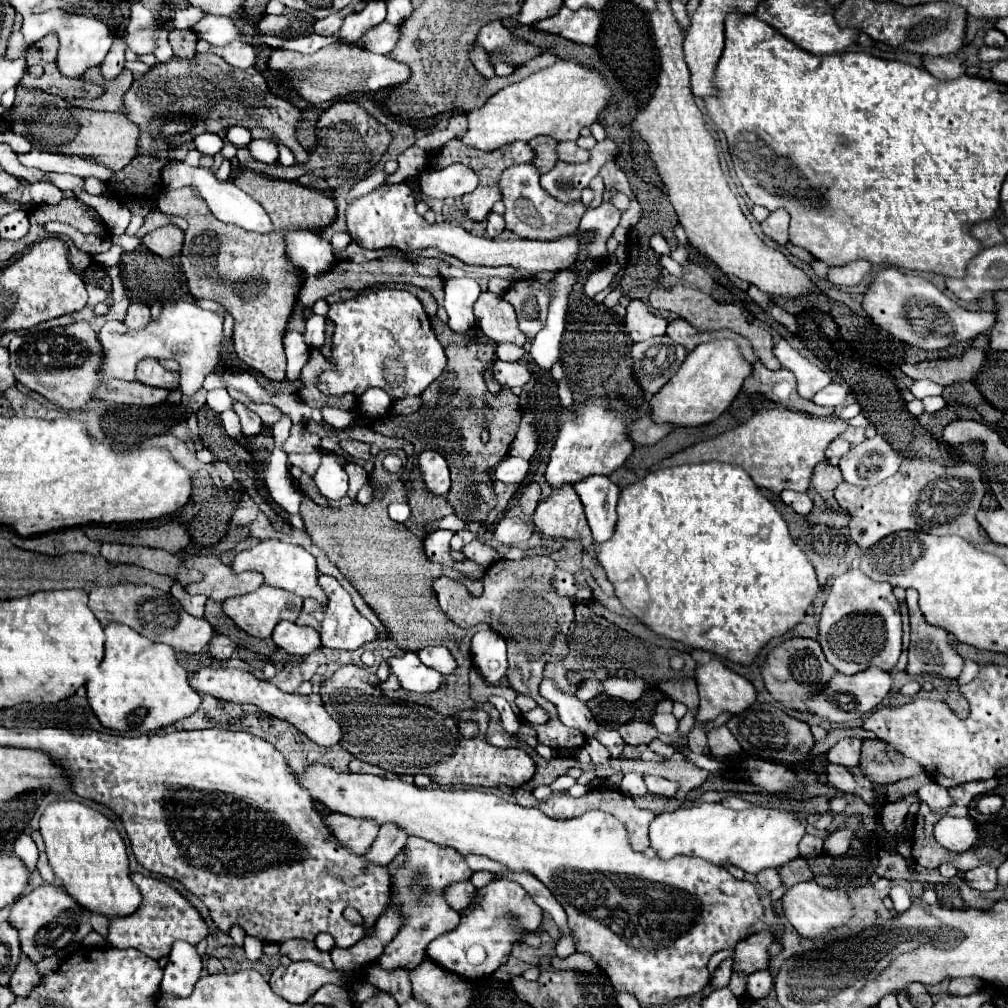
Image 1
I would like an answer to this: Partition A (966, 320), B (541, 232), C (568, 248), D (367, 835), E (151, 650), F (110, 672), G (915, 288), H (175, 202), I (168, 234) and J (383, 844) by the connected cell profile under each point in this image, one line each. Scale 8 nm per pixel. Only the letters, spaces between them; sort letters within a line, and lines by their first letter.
A G
B
C
D
E F
H
I
J

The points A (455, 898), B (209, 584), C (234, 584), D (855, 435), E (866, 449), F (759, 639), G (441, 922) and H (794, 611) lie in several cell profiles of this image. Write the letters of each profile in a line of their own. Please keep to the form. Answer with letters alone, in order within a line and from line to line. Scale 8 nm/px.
A
B C
D
E
F H
G

